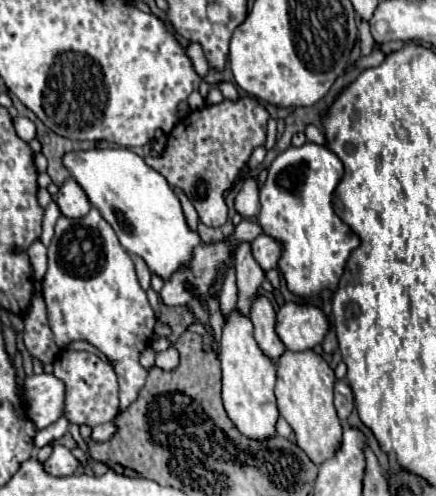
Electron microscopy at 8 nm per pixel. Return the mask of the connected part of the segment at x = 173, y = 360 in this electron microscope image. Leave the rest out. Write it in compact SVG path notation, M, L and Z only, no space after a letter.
M169 346L165 352L159 352L155 366L163 368L163 370L175 370L179 366L179 352L177 352L177 348Z

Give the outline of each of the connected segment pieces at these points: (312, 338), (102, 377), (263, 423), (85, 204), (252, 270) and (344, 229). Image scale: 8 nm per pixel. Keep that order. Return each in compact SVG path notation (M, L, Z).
M289 302L277 312L275 332L279 332L285 348L291 352L313 350L323 342L327 330L329 320L317 306L297 306Z
M59 352L53 362L53 374L65 384L65 418L77 426L97 426L111 422L119 412L119 384L115 370L99 356L89 352Z
M233 310L223 328L221 340L221 370L223 370L223 406L235 428L251 440L269 440L277 434L275 426L279 420L279 410L275 404L275 380L277 372L273 362L259 350L253 338L253 324L249 318Z
M69 178L69 180L59 188L57 204L59 204L59 208L61 208L61 214L67 216L67 218L83 218L83 216L91 210L89 198L85 196L83 188L81 188L73 178Z
M241 244L235 252L235 274L237 274L237 310L245 316L251 314L251 296L257 296L261 282L265 280L265 272L259 268L255 258L251 256L249 244Z
M307 142L301 148L289 146L281 152L261 188L259 226L263 234L281 242L279 270L291 294L299 298L319 296L323 290L335 292L347 256L359 248L359 238L333 210L333 192L343 178L341 160L325 146Z

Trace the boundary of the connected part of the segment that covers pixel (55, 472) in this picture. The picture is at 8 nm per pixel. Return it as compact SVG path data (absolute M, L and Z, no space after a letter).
M55 444L53 454L43 462L45 472L51 476L73 476L79 468L79 460L73 456L73 452L65 446Z

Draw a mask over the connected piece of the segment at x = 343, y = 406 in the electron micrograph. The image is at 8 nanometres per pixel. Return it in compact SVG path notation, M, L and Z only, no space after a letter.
M337 382L335 384L335 408L339 418L345 422L353 410L353 390L347 382Z

